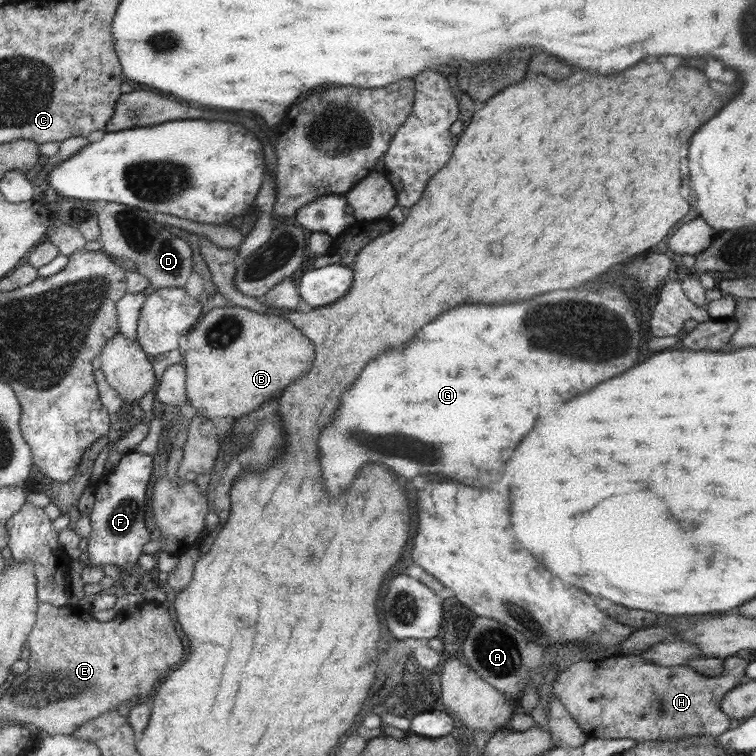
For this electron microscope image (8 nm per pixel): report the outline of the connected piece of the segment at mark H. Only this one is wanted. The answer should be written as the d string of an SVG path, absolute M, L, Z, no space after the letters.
M632 654L629 656L612 656L607 657L603 660L598 661L580 661L577 664L572 664L570 667L565 669L559 674L556 682L553 684L553 696L562 702L562 705L566 707L566 710L572 715L572 718L579 724L579 727L584 731L584 734L588 738L617 738L625 739L630 738L637 740L639 742L644 741L668 741L670 739L678 739L684 737L692 736L720 736L720 734L725 733L730 726L730 717L726 715L725 711L721 709L722 698L725 697L726 692L736 688L736 686L741 684L741 678L746 676L743 672L743 668L747 663L744 660L739 660L738 658L729 658L725 660L726 668L730 673L725 673L715 677L702 676L700 673L694 672L691 668L686 665L680 666L658 666L657 664L650 663L649 660L644 660L640 658L640 655Z

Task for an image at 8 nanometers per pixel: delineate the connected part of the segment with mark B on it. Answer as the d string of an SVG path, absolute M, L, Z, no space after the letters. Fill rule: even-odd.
M230 304L226 307L214 307L194 330L187 334L187 342L183 348L186 369L186 396L197 414L210 420L222 416L232 416L234 420L244 417L258 409L266 401L278 399L284 388L302 378L308 370L313 368L316 360L316 347L303 331L290 323L286 317L278 314L256 314L247 308L236 308Z

